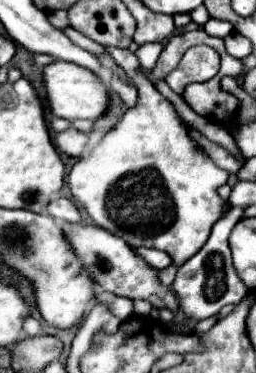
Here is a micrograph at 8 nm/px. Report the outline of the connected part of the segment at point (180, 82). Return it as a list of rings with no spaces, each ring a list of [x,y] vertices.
[[[197,46],[187,50],[179,66],[165,78],[173,92],[183,94],[185,86],[194,82],[204,82],[217,74],[219,70],[219,56],[213,48]]]

